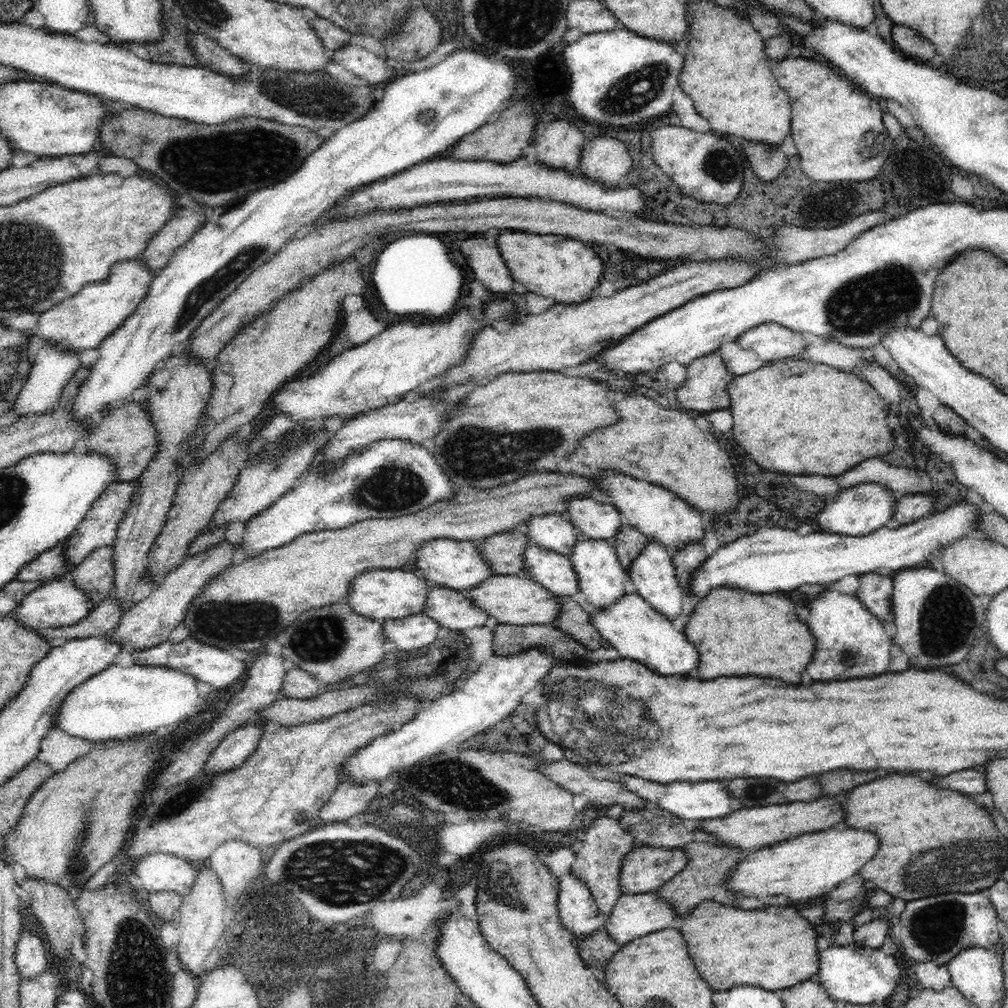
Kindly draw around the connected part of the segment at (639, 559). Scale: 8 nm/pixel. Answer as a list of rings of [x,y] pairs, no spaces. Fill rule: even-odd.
[[[649,541],[640,554],[632,560],[631,568],[627,572],[630,582],[636,586],[636,592],[658,612],[670,619],[676,618],[682,612],[684,589],[676,578],[676,569],[671,559],[671,551],[657,542]]]

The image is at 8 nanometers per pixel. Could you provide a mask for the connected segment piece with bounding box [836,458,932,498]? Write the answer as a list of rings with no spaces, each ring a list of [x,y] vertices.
[[[872,458],[872,460],[864,460],[860,466],[856,466],[854,470],[842,474],[840,478],[836,478],[844,488],[860,484],[860,482],[880,483],[885,486],[895,496],[901,498],[902,496],[910,493],[931,493],[932,486],[928,490],[922,490],[918,486],[918,470],[900,468],[886,464],[880,458]]]

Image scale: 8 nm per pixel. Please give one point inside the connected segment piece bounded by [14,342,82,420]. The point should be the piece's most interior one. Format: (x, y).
(52, 369)

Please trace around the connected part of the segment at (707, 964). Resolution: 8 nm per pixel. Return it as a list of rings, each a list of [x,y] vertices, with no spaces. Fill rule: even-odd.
[[[704,900],[684,918],[674,919],[671,926],[683,934],[698,972],[714,990],[728,990],[736,984],[756,984],[780,992],[814,979],[819,968],[818,944],[812,940],[816,934],[794,907],[768,905],[766,910],[756,912]],[[788,936],[796,936],[798,940],[778,940],[778,946],[772,946],[774,938]]]

